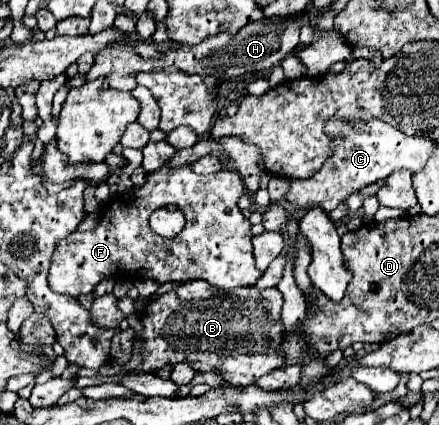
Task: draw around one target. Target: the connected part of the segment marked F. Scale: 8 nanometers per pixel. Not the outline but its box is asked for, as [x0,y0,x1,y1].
[48,165,262,297]

